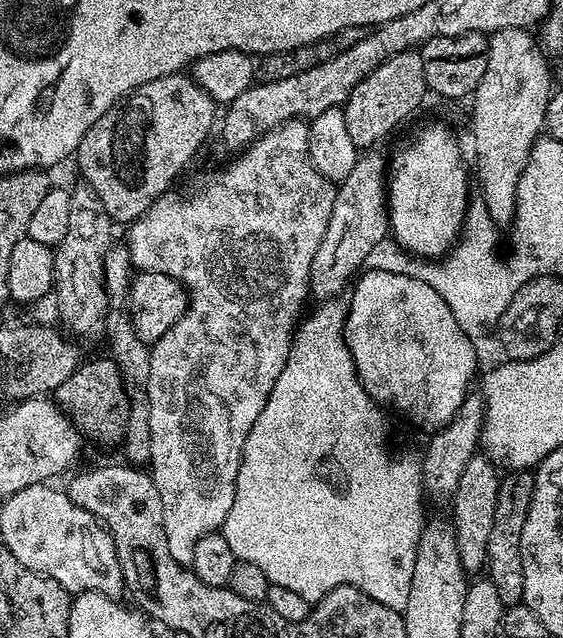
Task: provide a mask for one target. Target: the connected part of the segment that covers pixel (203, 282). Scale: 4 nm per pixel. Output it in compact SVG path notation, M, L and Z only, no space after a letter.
M305 119L287 120L263 132L253 144L249 145L227 168L222 168L206 185L202 192L194 192L187 200L182 200L180 193L169 190L161 196L144 215L129 225L130 240L128 247L135 269L143 272L159 272L176 278L186 288L188 303L186 313L156 341L149 345L150 377L146 393L150 403L150 463L149 471L156 482L156 490L160 490L160 502L164 510L164 534L168 538L168 550L178 564L187 566L192 562L192 550L196 550L196 542L210 532L221 529L222 523L228 518L228 510L232 510L232 502L236 494L236 478L240 470L240 462L244 454L244 442L256 422L260 418L260 410L264 410L264 402L272 394L272 386L276 386L276 378L286 365L290 353L290 343L294 341L294 329L303 315L302 307L306 304L306 296L311 295L310 271L312 258L316 258L316 250L320 250L320 242L324 238L324 230L328 230L328 218L332 218L335 185L327 180L322 173L314 169L310 160L310 126Z

